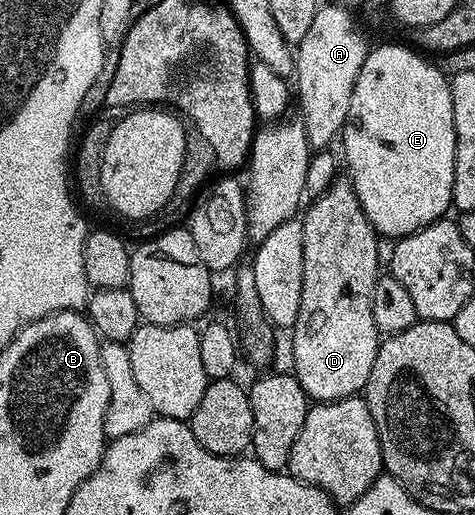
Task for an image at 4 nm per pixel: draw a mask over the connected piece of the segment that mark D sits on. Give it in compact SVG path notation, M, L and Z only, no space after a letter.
M337 179L324 193L315 198L312 206L302 213L304 222L304 270L302 271L302 307L298 307L298 319L290 330L292 336L292 365L298 383L313 402L340 401L343 397L357 396L368 384L370 367L380 350L382 334L374 323L374 311L370 299L374 295L374 283L381 276L378 263L378 236L366 219L358 203L358 195L352 182Z

